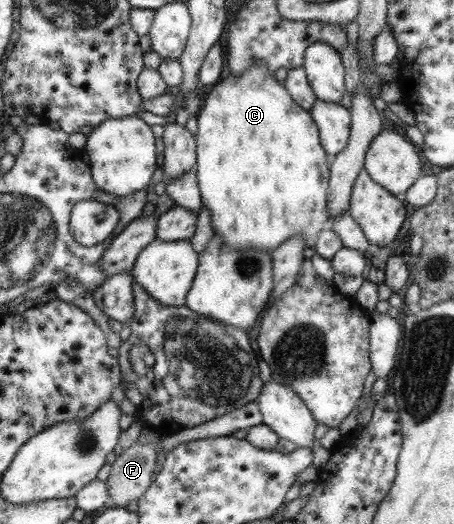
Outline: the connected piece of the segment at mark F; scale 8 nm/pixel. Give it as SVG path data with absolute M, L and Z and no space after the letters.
M141 445L120 450L111 461L111 470L105 483L113 499L113 508L127 508L131 501L138 501L154 482L157 446Z

